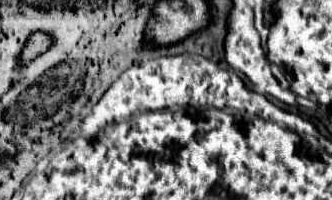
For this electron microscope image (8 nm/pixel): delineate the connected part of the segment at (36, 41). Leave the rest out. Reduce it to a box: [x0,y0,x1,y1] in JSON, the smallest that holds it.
[17,31,55,65]

